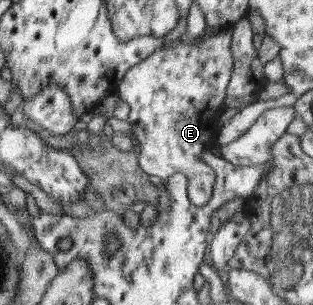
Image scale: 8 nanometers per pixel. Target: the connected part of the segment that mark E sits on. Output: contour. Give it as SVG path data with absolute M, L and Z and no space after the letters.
M232 27L206 30L199 40L170 42L166 47L158 48L144 61L126 70L116 87L119 97L127 102L129 115L127 123L132 126L132 135L140 145L139 167L148 175L169 180L176 173L184 173L188 179L188 197L196 206L208 203L214 190L214 171L199 159L202 152L212 149L214 137L219 127L223 101L233 72L231 54Z

